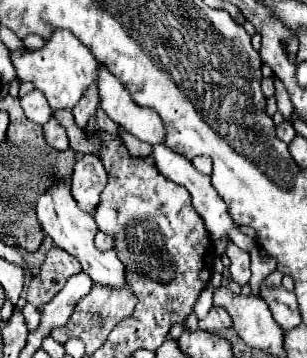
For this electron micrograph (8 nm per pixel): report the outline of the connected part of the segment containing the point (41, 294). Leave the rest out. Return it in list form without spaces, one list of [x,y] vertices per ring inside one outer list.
[[[53,248],[45,258],[39,276],[29,280],[27,302],[41,310],[47,302],[53,300],[65,282],[79,272],[79,262],[73,256],[67,256],[67,252],[61,252],[61,248]]]

